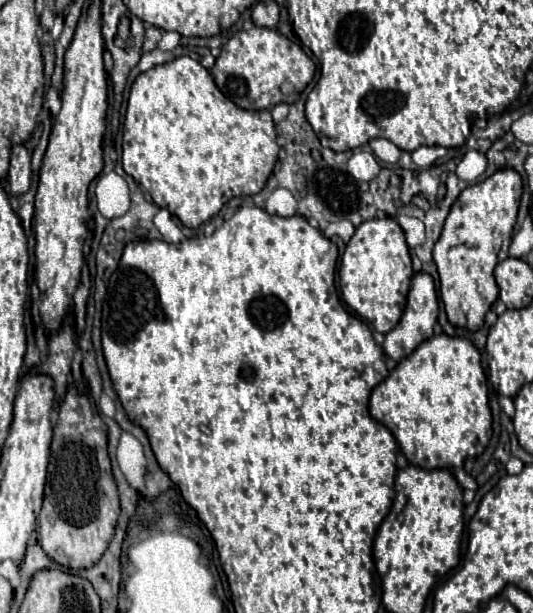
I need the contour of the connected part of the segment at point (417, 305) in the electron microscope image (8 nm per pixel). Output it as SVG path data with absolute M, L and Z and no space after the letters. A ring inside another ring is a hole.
M419 272L413 276L411 290L407 296L407 306L405 306L405 312L403 312L399 324L395 326L395 330L391 330L385 336L385 342L383 342L385 356L393 358L395 362L401 362L403 358L407 358L407 354L413 354L415 346L419 346L419 342L423 342L423 338L431 338L435 322L437 322L437 314L439 314L439 304L437 304L433 278L425 272Z

